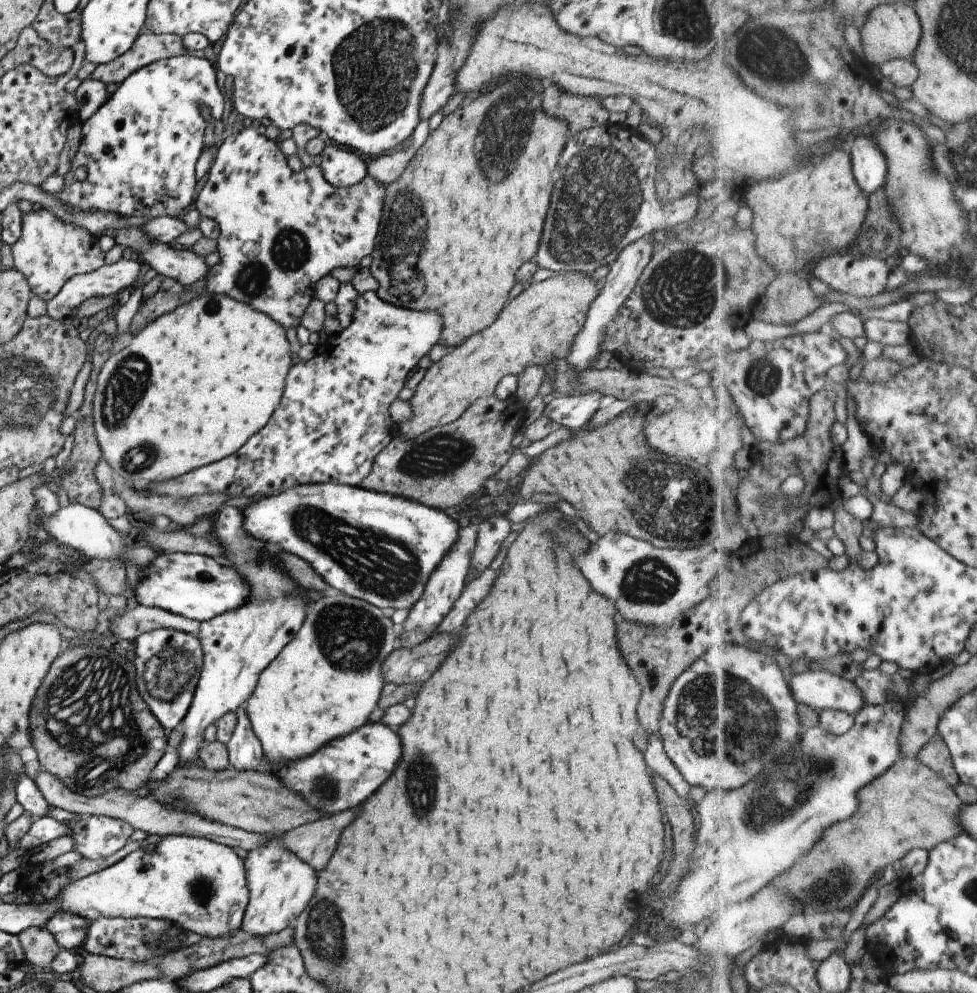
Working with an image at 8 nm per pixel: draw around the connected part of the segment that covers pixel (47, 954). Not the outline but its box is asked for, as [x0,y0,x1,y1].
[18,927,62,969]

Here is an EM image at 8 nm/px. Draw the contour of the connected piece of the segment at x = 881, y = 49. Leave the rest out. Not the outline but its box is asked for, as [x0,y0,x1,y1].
[860,2,923,66]

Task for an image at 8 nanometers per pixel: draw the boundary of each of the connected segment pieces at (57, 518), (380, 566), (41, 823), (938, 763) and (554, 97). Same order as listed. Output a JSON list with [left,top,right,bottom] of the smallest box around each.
[[41,503,159,574],[244,483,460,610],[19,817,73,849],[922,733,961,787],[542,86,609,134]]

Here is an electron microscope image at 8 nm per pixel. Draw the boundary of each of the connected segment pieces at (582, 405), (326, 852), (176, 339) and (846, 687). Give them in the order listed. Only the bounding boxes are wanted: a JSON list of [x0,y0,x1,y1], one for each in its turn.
[[542,392,603,431],[278,810,356,870],[93,293,292,485],[790,671,867,714]]

